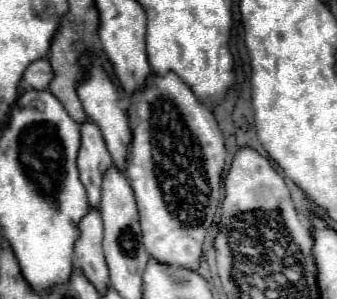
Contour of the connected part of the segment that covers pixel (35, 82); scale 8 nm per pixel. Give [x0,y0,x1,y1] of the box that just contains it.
[24,59,54,89]

